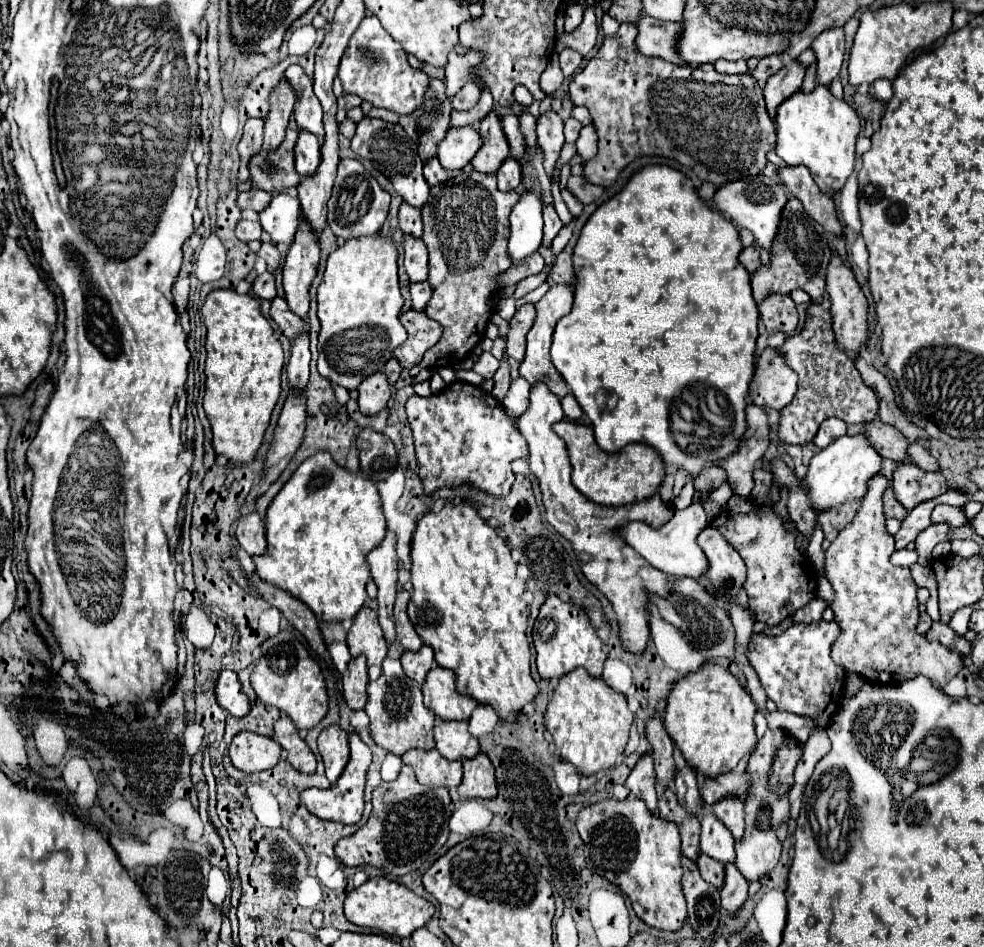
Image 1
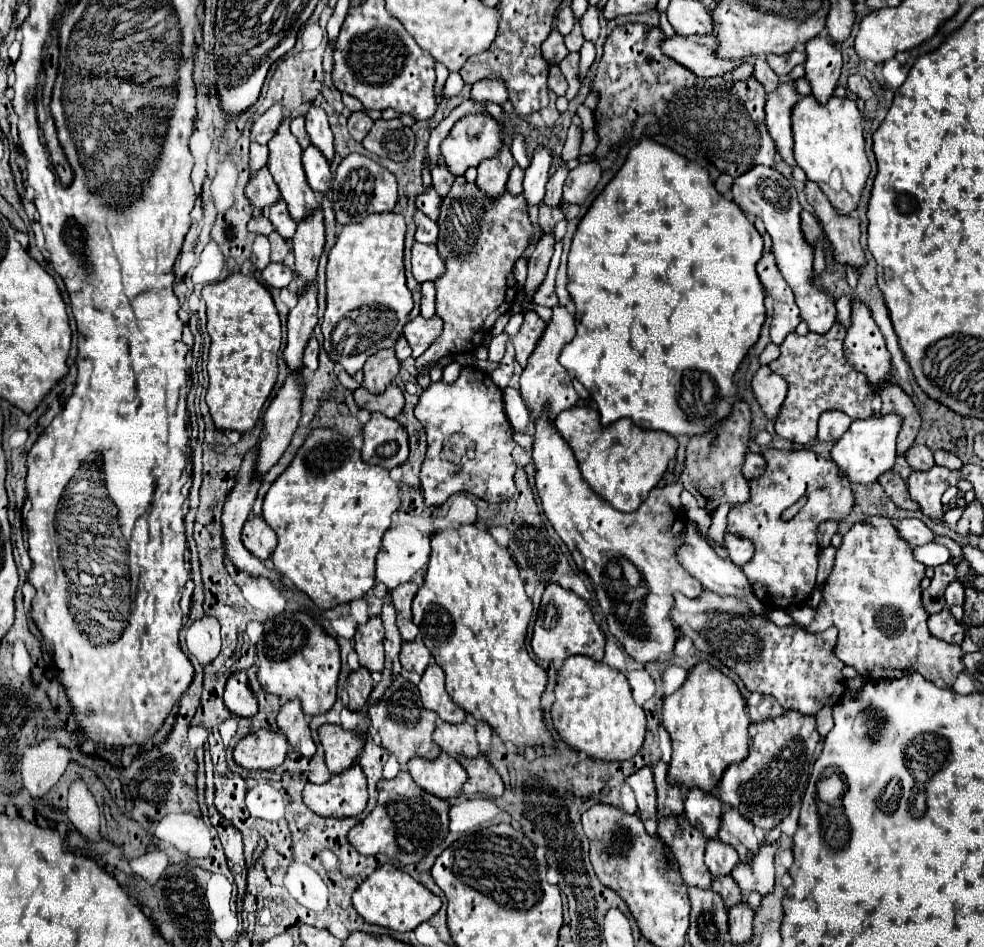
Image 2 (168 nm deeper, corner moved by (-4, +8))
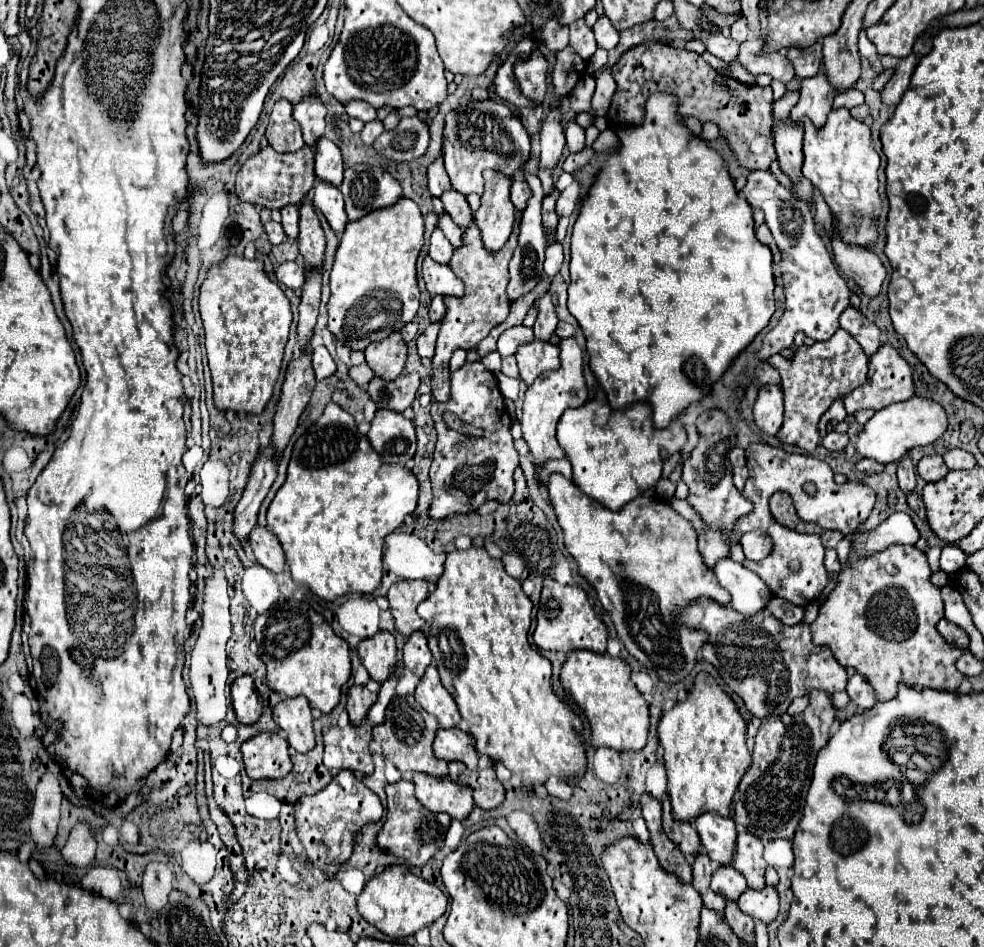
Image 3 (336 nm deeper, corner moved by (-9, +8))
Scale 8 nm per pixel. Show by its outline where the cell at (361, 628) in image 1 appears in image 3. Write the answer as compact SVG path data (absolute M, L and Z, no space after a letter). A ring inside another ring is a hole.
M379 630L375 636L361 640L357 652L369 676L377 682L385 682L393 670L393 664L397 664L395 638L387 630Z

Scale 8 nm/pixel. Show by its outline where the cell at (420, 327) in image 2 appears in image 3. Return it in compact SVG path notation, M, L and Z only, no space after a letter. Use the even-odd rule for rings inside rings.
M433 322L417 338L417 350L419 350L421 358L433 358L433 350L435 350L435 340L437 340L439 328L441 328L441 322Z

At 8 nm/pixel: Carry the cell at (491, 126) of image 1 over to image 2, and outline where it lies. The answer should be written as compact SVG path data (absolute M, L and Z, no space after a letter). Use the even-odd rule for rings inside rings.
M504 144L502 152L494 160L486 160L478 166L476 186L488 200L496 200L498 196L502 196L502 192L506 192L506 180L512 168L514 168L514 158L510 154L508 144Z

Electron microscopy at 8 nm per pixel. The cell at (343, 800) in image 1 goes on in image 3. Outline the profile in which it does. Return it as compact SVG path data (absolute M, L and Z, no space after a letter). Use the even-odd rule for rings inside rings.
M341 770L333 780L319 792L311 796L303 796L297 804L297 836L305 846L307 858L321 872L335 874L339 868L333 864L345 862L353 852L353 836L359 832L367 822L379 820L383 814L381 800L375 792L371 792L355 774ZM331 864L331 866L329 866Z

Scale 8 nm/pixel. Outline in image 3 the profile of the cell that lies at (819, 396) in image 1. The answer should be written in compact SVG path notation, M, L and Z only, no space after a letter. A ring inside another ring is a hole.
M837 330L829 340L815 342L811 346L799 346L793 358L775 354L767 360L777 368L781 376L781 388L785 394L785 422L777 438L785 444L795 444L803 452L811 454L819 444L819 420L837 398L845 398L851 390L861 388L867 382L867 356L859 342L847 332Z

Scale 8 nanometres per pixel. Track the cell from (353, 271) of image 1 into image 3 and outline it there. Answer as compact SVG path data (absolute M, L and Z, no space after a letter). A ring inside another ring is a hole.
M399 200L389 208L375 210L361 220L347 222L345 232L335 254L331 272L331 298L327 302L329 324L327 328L349 350L363 352L369 344L387 338L391 332L399 332L403 324L411 322L419 308L419 288L415 276L415 262L423 246L423 218L413 200Z

